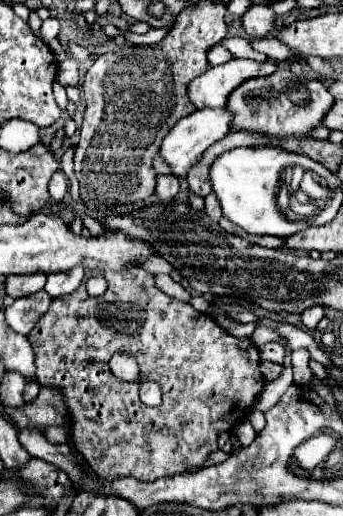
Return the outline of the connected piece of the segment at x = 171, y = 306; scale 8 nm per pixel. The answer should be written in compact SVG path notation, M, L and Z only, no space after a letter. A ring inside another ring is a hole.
M151 275L145 303L141 277L133 285L135 295L131 303L121 301L117 283L109 283L107 295L101 297L91 297L85 289L85 283L81 283L77 291L67 295L67 307L49 307L49 311L39 319L27 337L35 351L39 383L45 387L61 387L65 393L69 415L75 421L73 443L89 467L93 467L93 471L103 479L131 475L141 481L155 481L201 467L209 453L217 451L217 433L235 429L235 425L247 417L251 399L255 401L261 395L265 381L259 371L259 351L251 339L235 339L227 335L207 313L201 313L193 309L193 305L161 293ZM109 293L119 293L119 297L111 301ZM117 351L131 353L137 359L141 369L139 381L121 381L111 373L109 359ZM141 379L153 379L161 385L161 407L153 409L141 403Z

